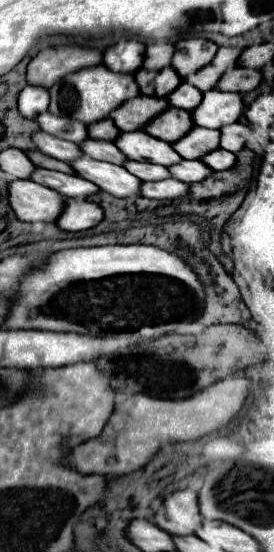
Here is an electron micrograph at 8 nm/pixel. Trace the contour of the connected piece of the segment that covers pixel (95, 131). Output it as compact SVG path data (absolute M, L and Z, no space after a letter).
M106 120L106 122L96 122L96 124L88 126L88 136L94 140L114 142L120 136L120 130L116 128L116 124L112 120Z

